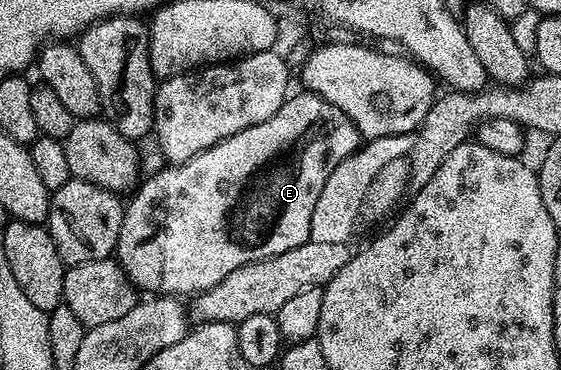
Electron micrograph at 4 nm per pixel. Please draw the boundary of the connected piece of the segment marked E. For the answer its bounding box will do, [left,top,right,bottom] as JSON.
[115,93,362,296]

